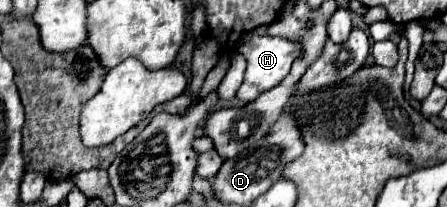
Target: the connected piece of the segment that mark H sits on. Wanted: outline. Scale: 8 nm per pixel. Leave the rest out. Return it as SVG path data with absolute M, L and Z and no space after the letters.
M245 34L245 38L239 42L237 50L247 58L247 70L245 70L245 78L243 84L237 90L237 98L241 102L251 102L257 98L257 94L271 90L273 86L277 86L291 70L291 64L301 58L301 44L299 42L289 42L287 38L281 36L259 36L259 34Z

